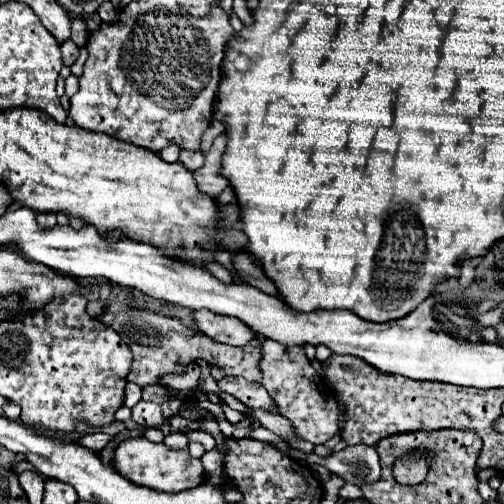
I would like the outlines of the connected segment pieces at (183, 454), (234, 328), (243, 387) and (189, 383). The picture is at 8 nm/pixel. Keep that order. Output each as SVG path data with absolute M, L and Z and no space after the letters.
M146 437L122 441L114 451L114 467L134 485L150 487L156 491L168 491L168 493L186 491L204 481L204 467L200 459L192 459L188 451L174 451L168 449L164 443L152 443Z
M196 311L194 317L198 321L198 329L218 343L244 347L252 339L256 339L256 335L248 329L248 325L244 325L234 317L222 317L212 311Z
M222 377L218 381L218 387L254 409L266 409L266 411L276 413L274 401L270 399L268 391L264 391L260 383L250 383L242 377Z
M190 363L185 374L165 375L161 378L161 384L165 388L170 387L170 390L193 391L193 393L200 393L197 389L200 374L200 366L197 363Z

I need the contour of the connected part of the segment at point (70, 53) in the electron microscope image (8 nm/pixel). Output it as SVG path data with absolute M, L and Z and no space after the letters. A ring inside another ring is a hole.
M72 39L62 43L62 59L64 59L64 65L72 65L78 59L78 45Z

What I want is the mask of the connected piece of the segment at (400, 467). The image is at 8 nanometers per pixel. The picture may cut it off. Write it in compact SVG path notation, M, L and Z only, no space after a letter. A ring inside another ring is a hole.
M402 457L394 463L394 475L398 483L406 483L406 485L422 483L426 473L428 473L426 457Z

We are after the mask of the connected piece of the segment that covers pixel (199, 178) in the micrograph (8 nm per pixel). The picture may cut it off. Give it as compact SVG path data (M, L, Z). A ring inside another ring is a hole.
M226 133L218 135L214 139L214 145L212 149L206 153L206 161L200 169L196 169L194 173L194 179L200 187L200 191L204 191L206 195L210 197L216 197L220 195L230 183L228 179L220 173L222 171L222 155L226 151Z

